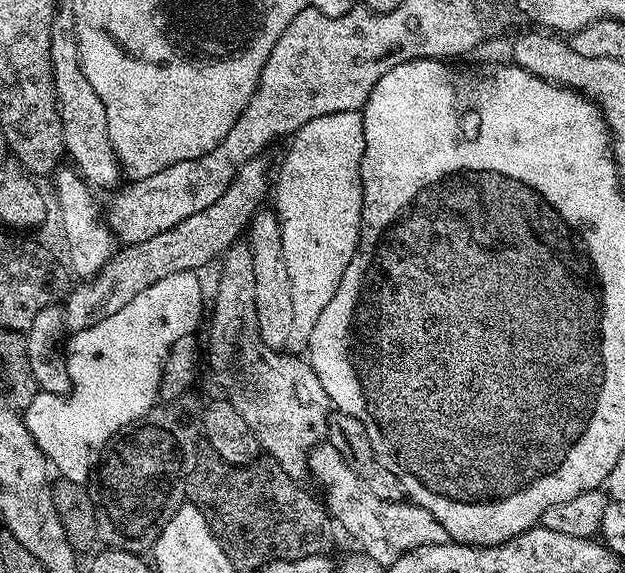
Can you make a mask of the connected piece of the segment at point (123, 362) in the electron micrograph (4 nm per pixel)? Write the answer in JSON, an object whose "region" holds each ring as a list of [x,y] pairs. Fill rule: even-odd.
{"region":[[[192,270],[164,276],[164,280],[156,280],[152,288],[144,288],[140,296],[124,304],[124,308],[112,312],[112,316],[83,330],[73,331],[65,339],[64,349],[70,377],[69,394],[63,397],[60,394],[39,392],[24,413],[30,434],[44,452],[51,467],[61,477],[73,482],[89,483],[95,473],[98,459],[102,457],[102,452],[110,443],[110,439],[125,426],[131,426],[133,422],[140,420],[140,416],[155,409],[160,398],[158,385],[162,379],[162,365],[166,362],[172,344],[188,336],[191,327],[197,326],[204,318],[202,282],[198,277],[199,275]]]}

